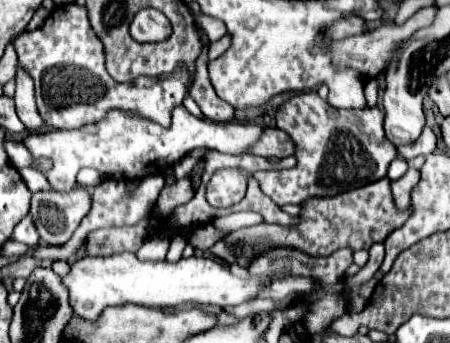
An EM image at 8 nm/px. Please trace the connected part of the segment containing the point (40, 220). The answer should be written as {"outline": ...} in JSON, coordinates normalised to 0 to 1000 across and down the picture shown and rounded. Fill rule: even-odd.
{"outline":[[[164,545],[160,557],[124,557],[124,551],[111,551],[111,557],[84,557],[71,569],[71,592],[67,592],[67,633],[89,679],[89,697],[102,708],[102,714],[138,714],[156,697],[156,685],[169,673],[169,662],[178,656],[178,638],[191,627],[191,615],[200,615],[200,557],[191,545]],[[120,638],[142,644],[142,662],[129,668],[124,656],[124,673],[120,673]]]}

